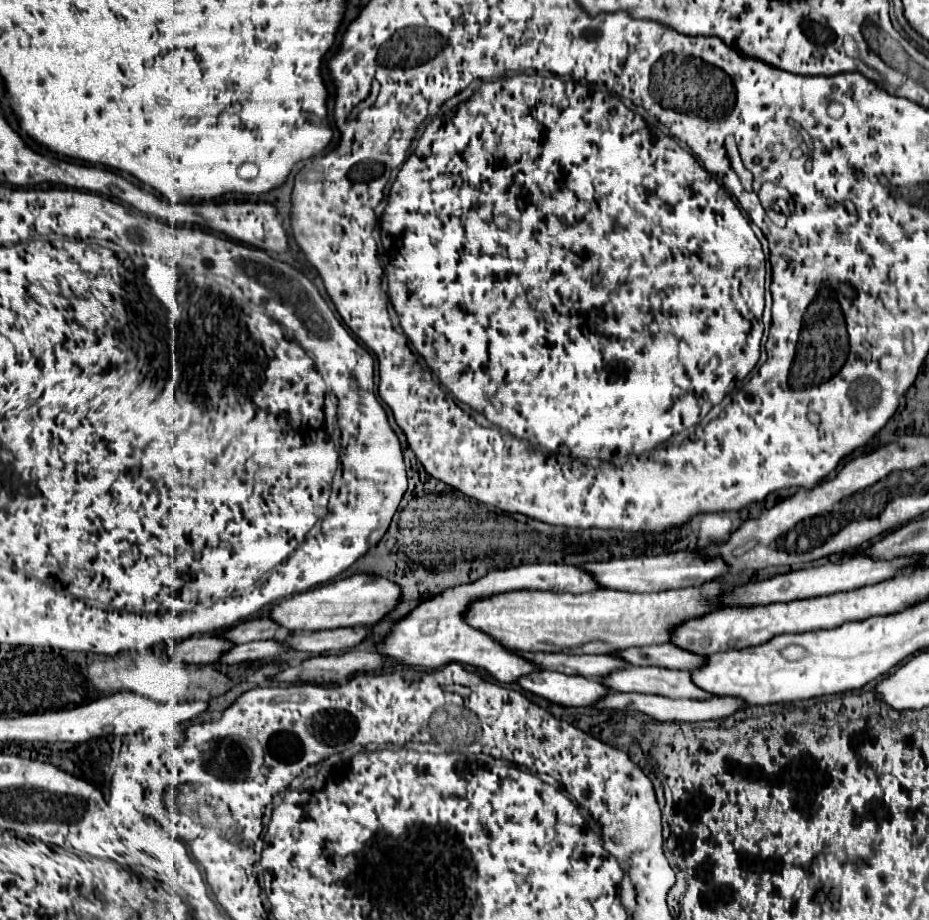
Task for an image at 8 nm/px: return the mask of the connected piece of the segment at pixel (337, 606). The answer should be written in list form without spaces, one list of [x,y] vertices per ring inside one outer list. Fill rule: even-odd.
[[[351,575],[327,585],[297,593],[269,613],[273,621],[289,631],[321,631],[335,627],[353,627],[353,625],[373,625],[389,615],[401,603],[401,587],[389,579],[375,575]]]

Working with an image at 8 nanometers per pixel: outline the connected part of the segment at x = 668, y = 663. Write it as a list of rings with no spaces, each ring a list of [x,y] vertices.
[[[673,643],[667,645],[647,645],[647,647],[629,647],[619,653],[629,665],[657,665],[667,669],[687,669],[693,671],[701,663],[705,663],[707,657],[685,651],[681,647],[673,647]]]

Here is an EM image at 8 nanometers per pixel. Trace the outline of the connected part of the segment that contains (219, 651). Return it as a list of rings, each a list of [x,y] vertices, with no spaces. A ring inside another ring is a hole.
[[[203,635],[189,637],[181,643],[171,643],[167,653],[177,657],[183,663],[213,663],[219,661],[219,655],[225,655],[235,643],[229,639],[221,639],[221,635]]]

